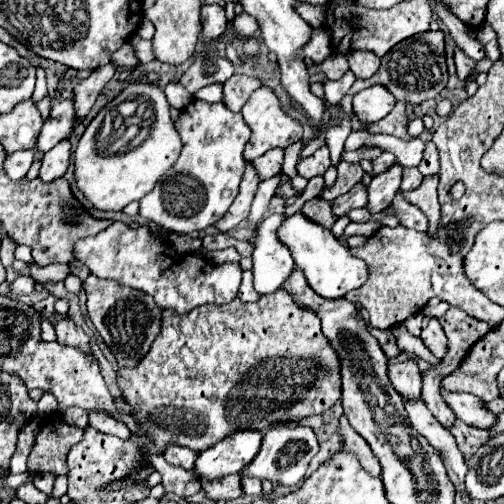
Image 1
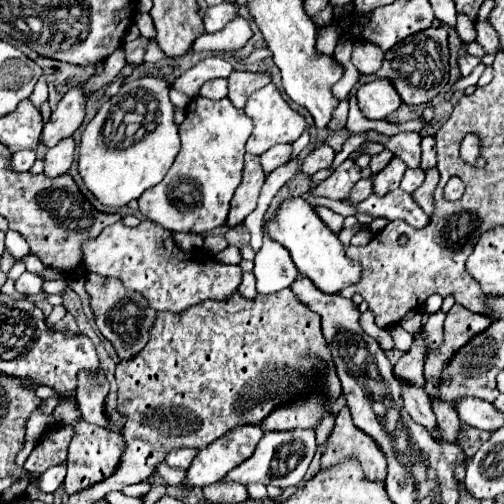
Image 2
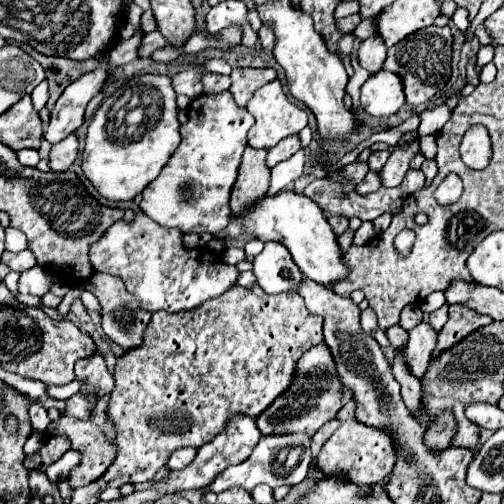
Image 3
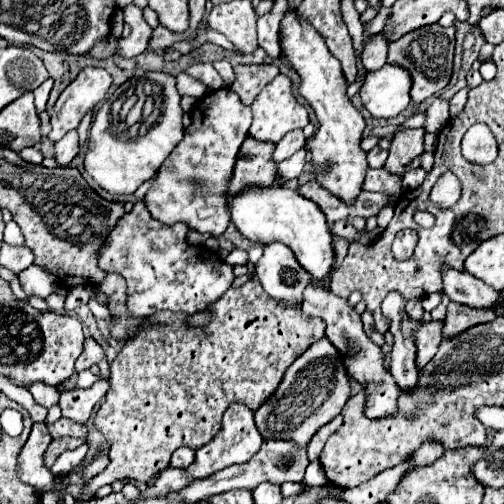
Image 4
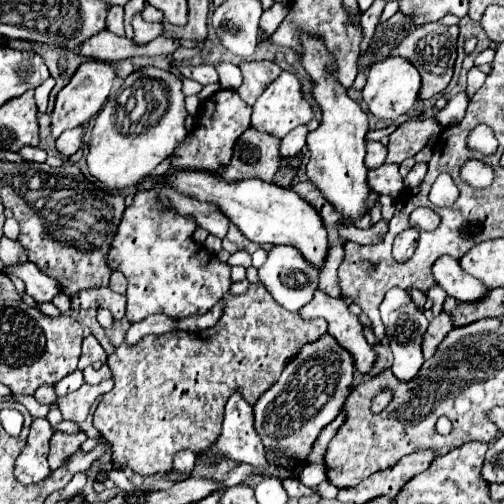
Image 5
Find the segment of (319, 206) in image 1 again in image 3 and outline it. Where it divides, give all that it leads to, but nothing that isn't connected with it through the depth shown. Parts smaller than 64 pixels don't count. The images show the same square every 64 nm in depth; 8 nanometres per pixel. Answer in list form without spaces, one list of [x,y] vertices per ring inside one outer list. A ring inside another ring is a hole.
[[[324,212],[324,216],[330,222],[330,226],[332,226],[336,236],[340,236],[344,230],[348,230],[348,220],[346,218],[342,218],[342,216],[328,216],[328,212]]]

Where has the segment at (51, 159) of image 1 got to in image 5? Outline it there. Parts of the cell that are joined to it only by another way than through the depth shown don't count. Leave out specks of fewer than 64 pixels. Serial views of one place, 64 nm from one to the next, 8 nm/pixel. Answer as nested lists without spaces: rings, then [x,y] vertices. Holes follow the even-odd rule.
[[[72,128],[68,132],[64,132],[58,140],[56,140],[56,150],[64,156],[70,158],[74,152],[78,152],[82,144],[82,128]]]

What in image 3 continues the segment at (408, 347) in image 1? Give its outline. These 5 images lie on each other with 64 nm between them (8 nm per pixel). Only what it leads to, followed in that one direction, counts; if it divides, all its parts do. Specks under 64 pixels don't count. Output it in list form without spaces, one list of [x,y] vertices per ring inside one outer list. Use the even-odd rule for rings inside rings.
[[[399,324],[388,328],[386,330],[386,335],[390,341],[390,345],[395,349],[407,345],[408,332],[405,331]]]

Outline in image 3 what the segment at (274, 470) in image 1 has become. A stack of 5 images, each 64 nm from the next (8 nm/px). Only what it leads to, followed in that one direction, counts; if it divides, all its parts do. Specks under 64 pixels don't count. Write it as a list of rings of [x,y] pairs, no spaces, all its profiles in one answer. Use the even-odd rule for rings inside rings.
[[[304,434],[262,436],[260,442],[258,442],[258,446],[254,448],[254,452],[250,454],[248,460],[244,460],[238,466],[226,468],[226,472],[222,472],[208,488],[212,492],[222,492],[222,490],[232,488],[232,486],[244,486],[246,490],[252,490],[256,484],[268,484],[270,488],[284,486],[284,484],[288,484],[288,486],[300,484],[306,478],[308,466],[310,466],[310,460],[312,460],[310,442],[312,442],[312,436],[304,436]],[[294,446],[296,446],[296,464],[294,466],[288,466],[286,460],[288,460],[288,454],[294,450]]]

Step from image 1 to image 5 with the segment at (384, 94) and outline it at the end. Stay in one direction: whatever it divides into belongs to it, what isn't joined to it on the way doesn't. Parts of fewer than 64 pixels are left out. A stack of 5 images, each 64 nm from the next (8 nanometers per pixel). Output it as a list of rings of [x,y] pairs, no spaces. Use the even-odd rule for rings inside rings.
[[[386,58],[386,60],[376,62],[368,68],[368,82],[362,90],[362,98],[368,104],[368,110],[376,118],[396,120],[398,116],[402,116],[410,108],[414,108],[414,102],[418,100],[418,88],[420,88],[420,74],[408,60]]]

